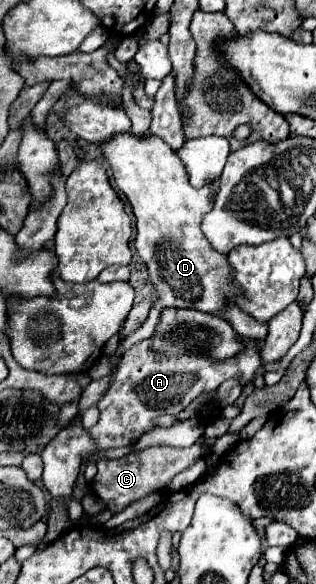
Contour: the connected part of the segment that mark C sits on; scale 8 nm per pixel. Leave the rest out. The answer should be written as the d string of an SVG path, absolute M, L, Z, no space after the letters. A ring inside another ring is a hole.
M198 439L192 447L176 449L176 447L148 447L144 451L134 451L120 459L98 459L98 473L90 483L92 491L106 503L112 513L120 513L130 503L140 501L156 491L162 491L170 485L170 481L194 465L202 457L202 439Z

